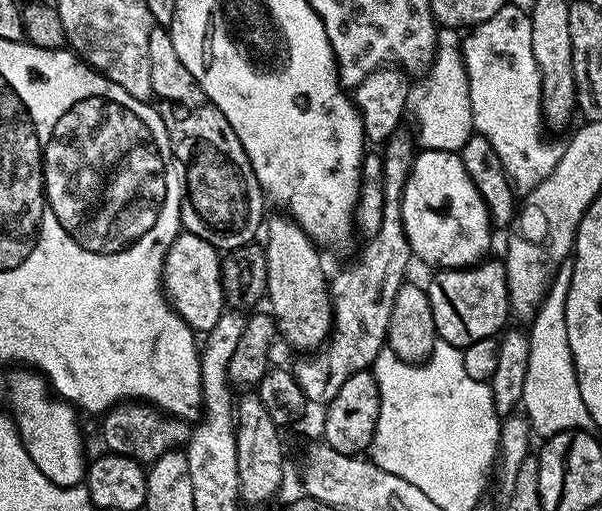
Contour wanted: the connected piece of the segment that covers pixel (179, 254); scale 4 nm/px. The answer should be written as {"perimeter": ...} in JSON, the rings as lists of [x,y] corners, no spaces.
{"perimeter":[[[182,231],[165,259],[163,287],[177,313],[198,333],[209,333],[227,312],[226,286],[222,281],[222,253],[211,242]]]}

